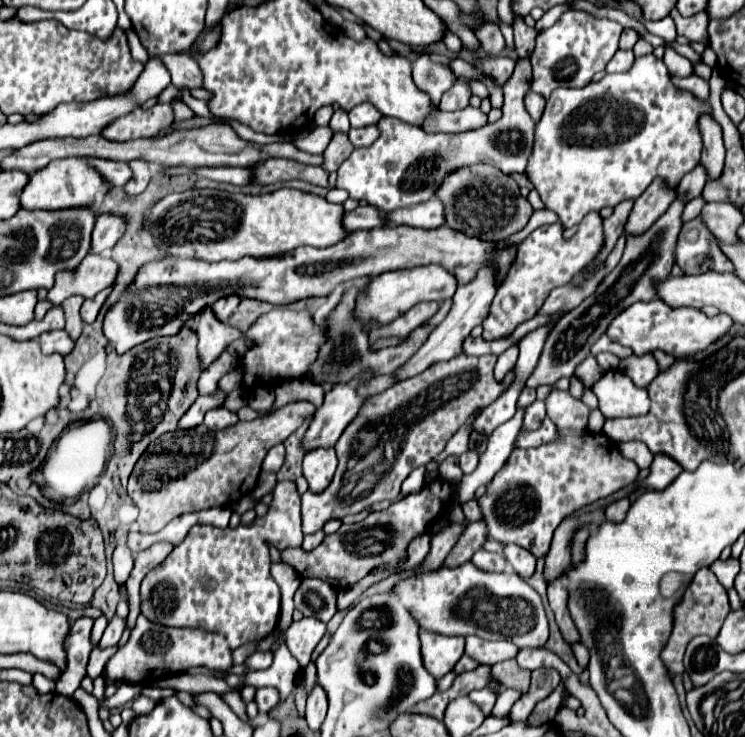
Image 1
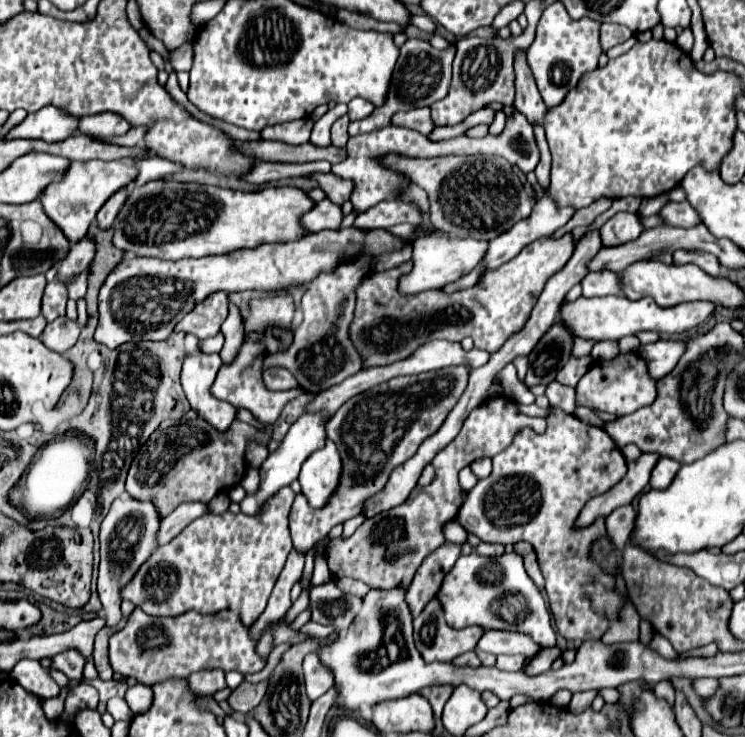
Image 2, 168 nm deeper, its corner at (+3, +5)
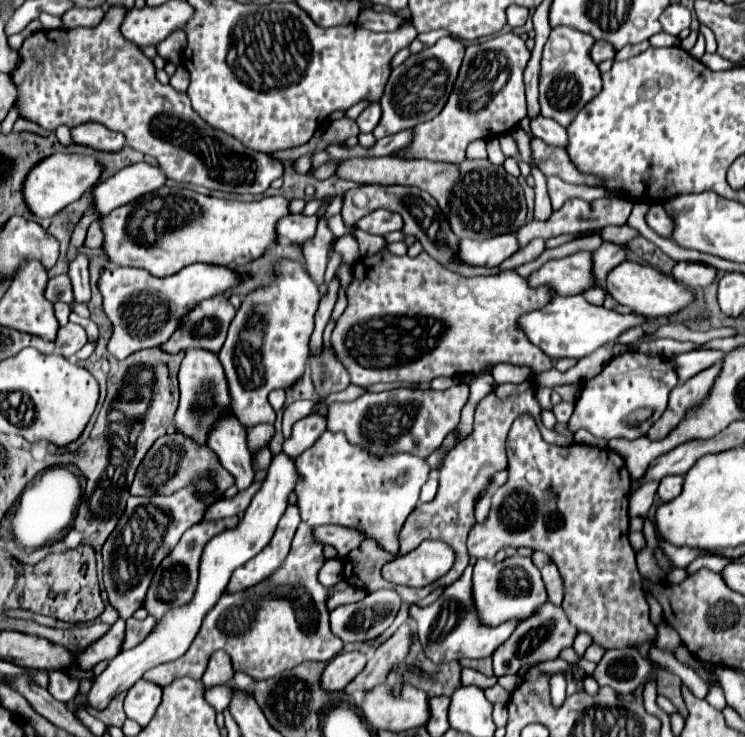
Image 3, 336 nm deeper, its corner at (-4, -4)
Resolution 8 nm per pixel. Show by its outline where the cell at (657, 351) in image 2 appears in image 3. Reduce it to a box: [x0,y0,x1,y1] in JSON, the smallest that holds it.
[672,350,724,382]

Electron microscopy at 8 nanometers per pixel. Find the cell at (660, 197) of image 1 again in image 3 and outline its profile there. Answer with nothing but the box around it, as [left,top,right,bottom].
[592,242,626,286]

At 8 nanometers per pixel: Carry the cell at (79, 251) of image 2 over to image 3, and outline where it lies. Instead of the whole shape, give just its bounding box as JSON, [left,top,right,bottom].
[44,276,74,304]

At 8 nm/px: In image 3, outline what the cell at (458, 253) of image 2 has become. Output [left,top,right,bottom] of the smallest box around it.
[460,232,520,266]

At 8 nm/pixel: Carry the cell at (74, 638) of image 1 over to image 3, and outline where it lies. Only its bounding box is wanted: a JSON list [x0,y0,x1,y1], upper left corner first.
[48,672,80,704]

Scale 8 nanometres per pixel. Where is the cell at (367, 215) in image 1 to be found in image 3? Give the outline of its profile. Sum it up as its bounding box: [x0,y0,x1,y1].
[276,214,318,244]

